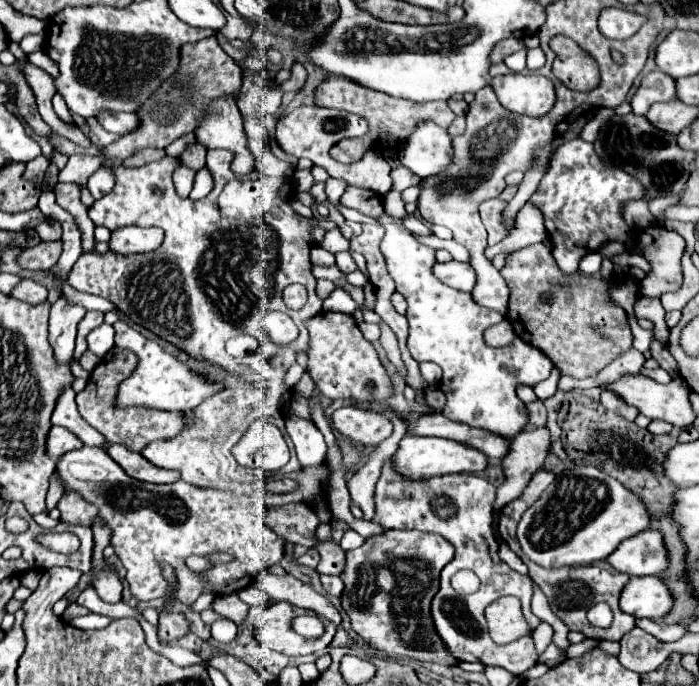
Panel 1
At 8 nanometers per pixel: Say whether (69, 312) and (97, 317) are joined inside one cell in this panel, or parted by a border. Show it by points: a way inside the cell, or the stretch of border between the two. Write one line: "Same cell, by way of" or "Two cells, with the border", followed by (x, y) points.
Two cells, with the border (71, 362), (74, 347), (76, 346), (77, 326), (79, 322), (81, 322), (81, 320), (83, 319), (83, 316), (85, 316), (86, 312), (88, 311)

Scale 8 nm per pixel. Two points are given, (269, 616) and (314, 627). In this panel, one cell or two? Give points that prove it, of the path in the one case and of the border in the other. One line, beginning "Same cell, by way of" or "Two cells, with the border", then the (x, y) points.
Two cells, with the border (310, 613), (297, 616), (291, 622), (294, 633), (309, 640), (320, 638), (326, 630), (325, 621)

